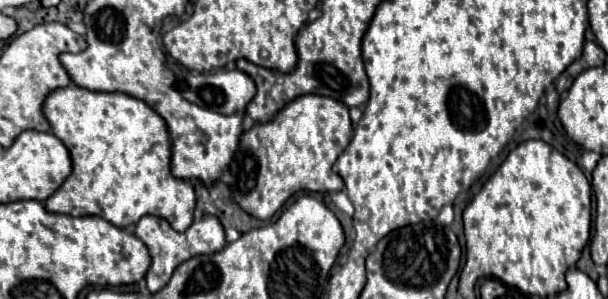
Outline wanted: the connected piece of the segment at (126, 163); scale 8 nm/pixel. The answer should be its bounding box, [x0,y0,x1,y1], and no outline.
[43,85,195,231]

